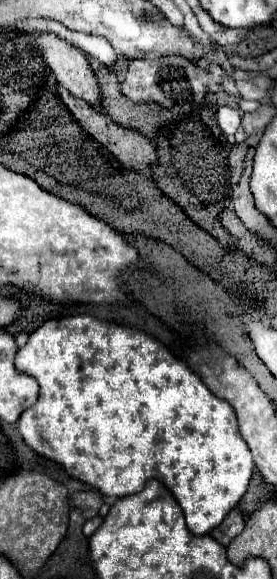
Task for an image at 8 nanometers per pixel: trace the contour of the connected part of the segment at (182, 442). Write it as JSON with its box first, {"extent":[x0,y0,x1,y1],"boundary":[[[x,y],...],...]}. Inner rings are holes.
{"extent":[16,316,254,534],"boundary":[[[74,316],[74,318],[52,318],[46,320],[40,328],[36,328],[28,342],[24,344],[24,348],[20,348],[16,352],[16,368],[24,374],[30,374],[38,380],[40,384],[40,396],[38,402],[30,408],[26,408],[18,420],[18,430],[24,438],[24,442],[38,452],[40,456],[46,456],[58,464],[62,464],[66,468],[66,472],[94,488],[98,488],[100,492],[108,494],[108,496],[128,496],[134,494],[138,490],[142,490],[142,486],[150,480],[150,478],[158,478],[176,498],[176,502],[180,504],[184,516],[186,516],[186,524],[188,530],[192,534],[210,534],[210,530],[214,530],[224,516],[240,502],[240,498],[244,496],[250,476],[254,472],[254,464],[252,464],[252,454],[250,448],[246,446],[244,438],[238,432],[238,424],[234,422],[234,410],[230,410],[230,404],[218,396],[214,396],[210,392],[210,388],[202,382],[202,378],[198,374],[194,374],[192,368],[188,368],[180,358],[176,358],[174,354],[170,354],[170,350],[166,346],[162,346],[160,342],[156,342],[152,336],[122,326],[122,324],[114,324],[114,322],[106,322],[94,316]]]}

